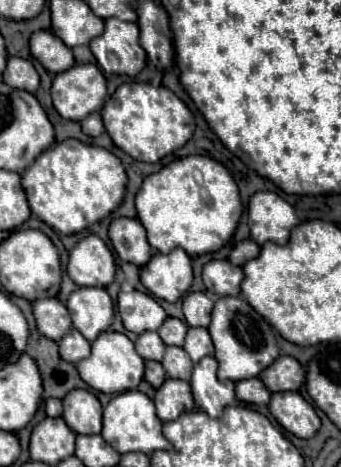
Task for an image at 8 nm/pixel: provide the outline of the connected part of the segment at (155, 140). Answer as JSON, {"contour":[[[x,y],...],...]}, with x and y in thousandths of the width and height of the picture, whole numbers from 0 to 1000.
{"contour":[[[431,176],[355,180],[308,218],[302,266],[343,317],[372,325],[390,343],[460,347],[507,321],[531,317],[572,278],[572,257],[554,231],[484,184],[443,184]]]}

